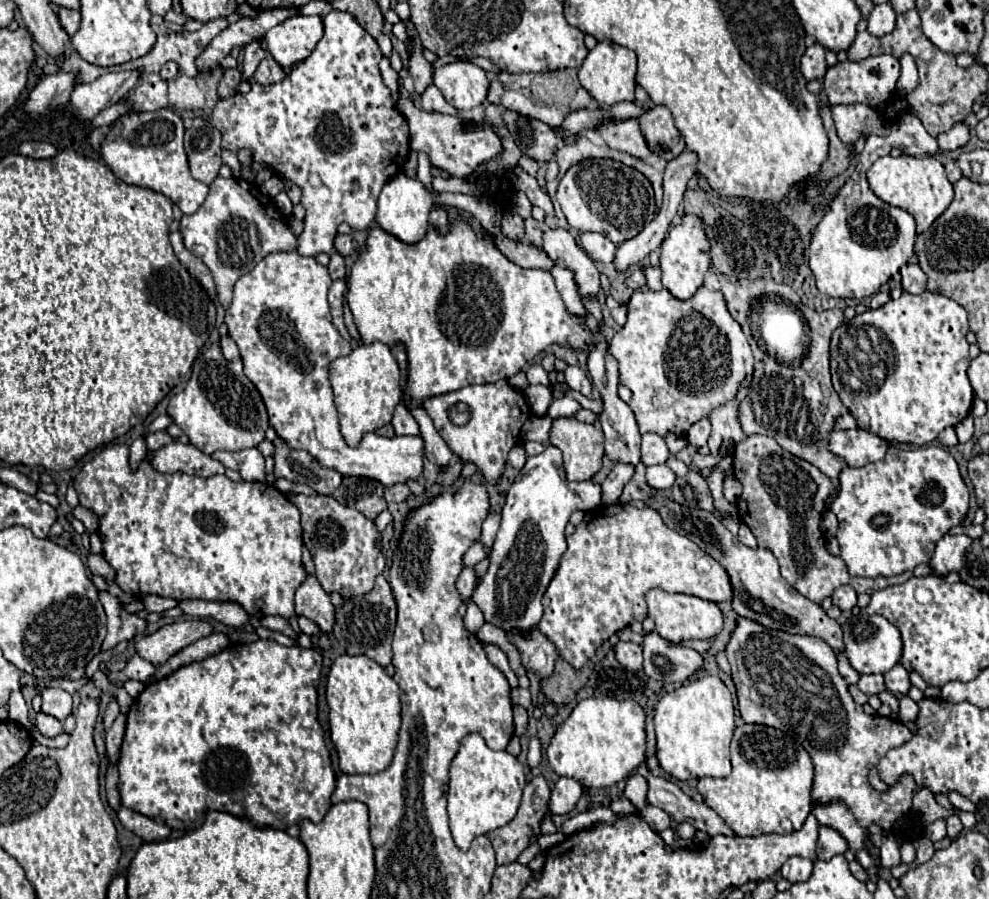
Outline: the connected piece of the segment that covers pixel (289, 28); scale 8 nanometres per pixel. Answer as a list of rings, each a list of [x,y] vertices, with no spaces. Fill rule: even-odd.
[[[295,15],[279,27],[273,27],[265,35],[265,45],[271,57],[289,71],[293,65],[307,59],[317,45],[317,41],[323,37],[323,21],[321,17],[305,17]]]

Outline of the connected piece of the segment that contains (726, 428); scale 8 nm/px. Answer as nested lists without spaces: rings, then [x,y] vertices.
[[[747,377],[747,383],[743,383],[743,387],[741,387],[741,391],[739,391],[735,401],[727,403],[727,407],[721,407],[719,411],[711,411],[709,419],[711,419],[711,425],[713,425],[713,433],[711,433],[711,437],[707,441],[711,457],[719,455],[719,447],[721,447],[723,441],[732,440],[736,444],[746,438],[737,418],[737,405],[743,399],[743,395],[747,393],[749,381],[751,381],[751,377]]]

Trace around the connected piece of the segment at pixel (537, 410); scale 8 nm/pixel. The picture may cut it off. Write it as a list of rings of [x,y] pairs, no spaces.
[[[529,385],[525,389],[525,395],[527,395],[527,401],[529,401],[533,413],[535,415],[545,415],[545,411],[547,411],[551,399],[553,399],[551,389],[545,387],[545,385]]]

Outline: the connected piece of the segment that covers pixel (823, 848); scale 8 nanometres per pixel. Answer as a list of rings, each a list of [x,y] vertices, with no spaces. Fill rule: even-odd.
[[[819,827],[817,839],[817,859],[831,859],[833,855],[845,853],[847,841],[831,827]]]

